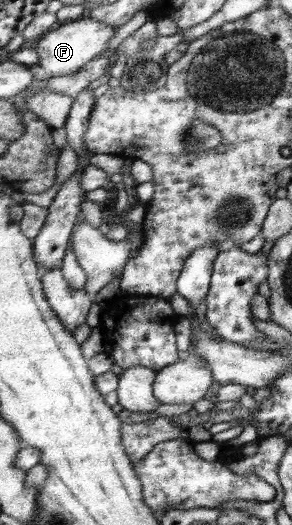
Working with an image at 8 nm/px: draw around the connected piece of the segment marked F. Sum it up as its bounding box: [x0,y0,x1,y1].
[29,19,116,78]

